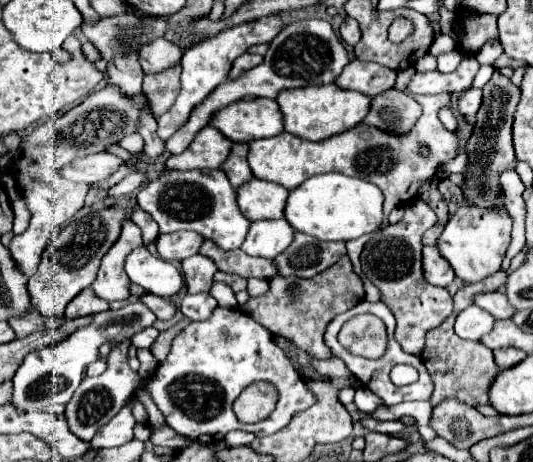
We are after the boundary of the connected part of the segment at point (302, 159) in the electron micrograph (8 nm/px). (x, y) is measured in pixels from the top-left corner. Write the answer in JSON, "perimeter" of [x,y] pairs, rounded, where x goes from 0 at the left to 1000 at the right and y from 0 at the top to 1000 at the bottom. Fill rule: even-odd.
{"perimeter":[[[775,145],[747,156],[739,186],[743,195],[773,208],[797,238],[769,286],[732,290],[702,273],[672,268],[668,277],[630,290],[608,307],[578,307],[540,286],[529,286],[510,299],[488,299],[469,312],[469,329],[465,329],[465,351],[477,381],[488,390],[529,398],[540,411],[552,411],[574,385],[608,372],[642,372],[649,381],[679,385],[705,398],[720,416],[724,424],[720,468],[728,468],[735,450],[780,433],[788,403],[799,390],[807,390],[826,359],[856,342],[859,294],[841,286],[822,255],[822,242],[829,234],[844,234],[844,203],[833,199],[833,203],[784,206],[767,199],[764,184],[779,156]],[[788,320],[799,320],[803,333],[792,333]]]}

